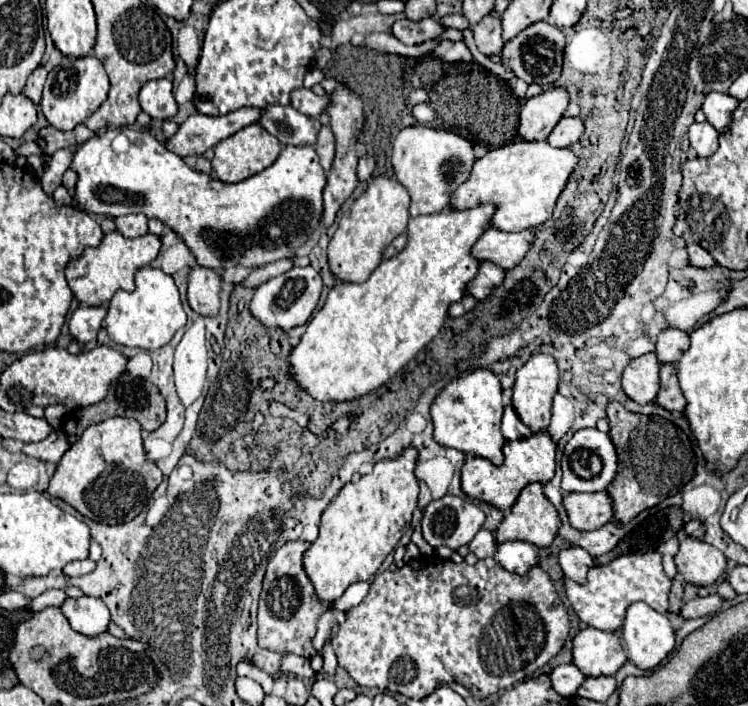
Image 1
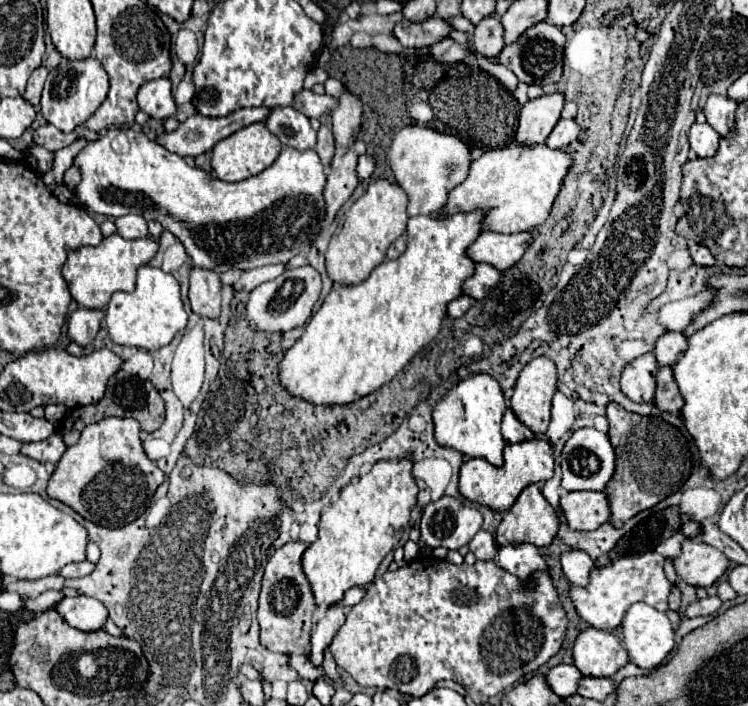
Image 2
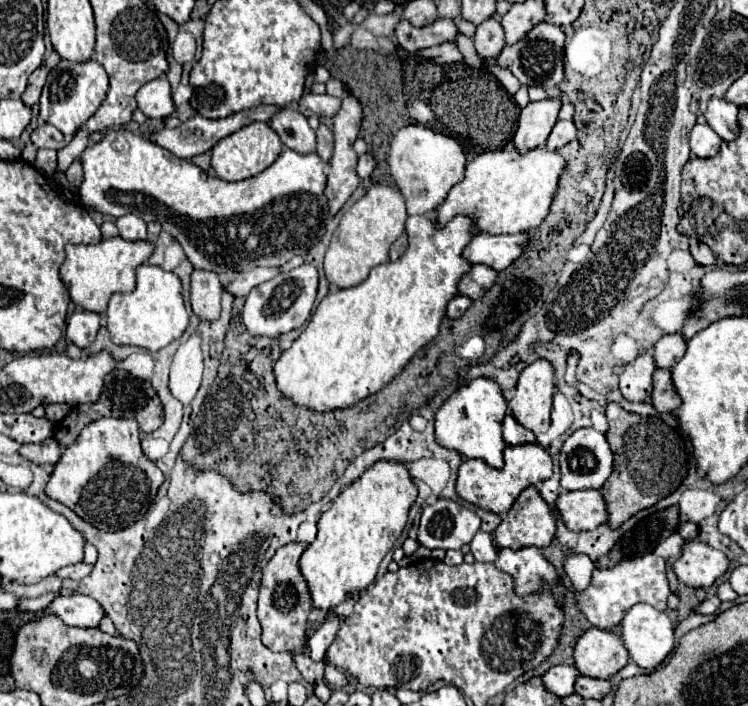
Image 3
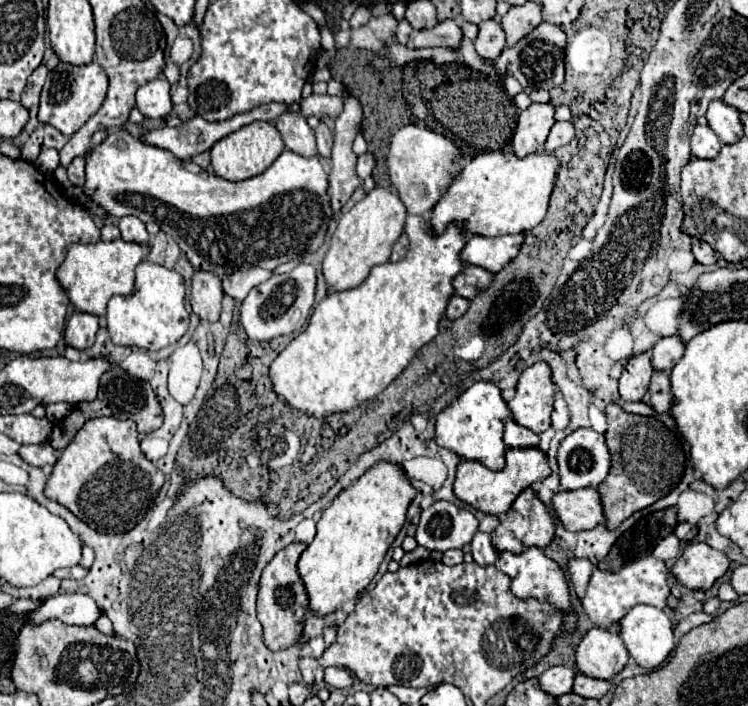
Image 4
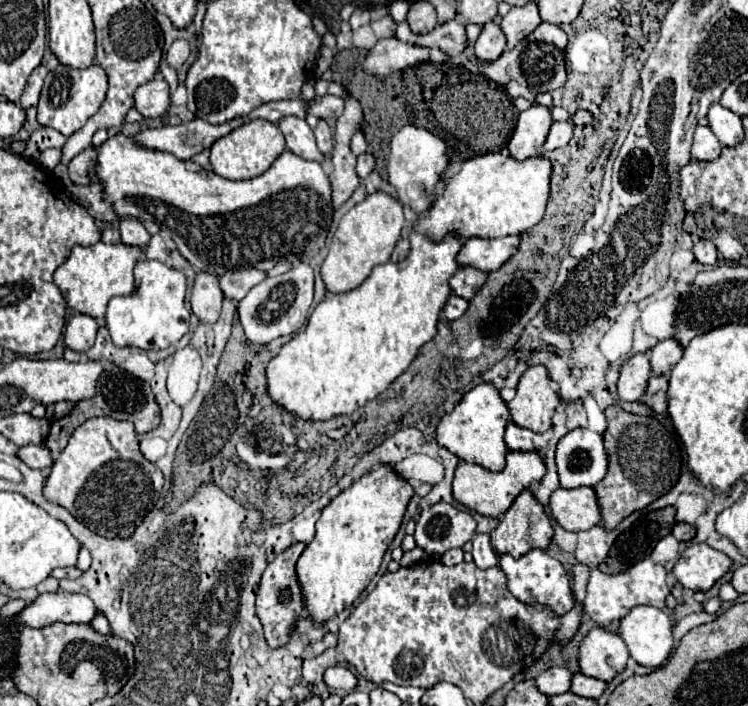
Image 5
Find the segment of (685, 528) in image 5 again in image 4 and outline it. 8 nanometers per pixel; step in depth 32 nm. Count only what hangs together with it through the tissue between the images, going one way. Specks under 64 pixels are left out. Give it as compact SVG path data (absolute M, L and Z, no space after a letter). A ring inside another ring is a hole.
M680 522L680 524L674 528L674 534L676 534L680 540L684 540L684 542L690 542L690 540L694 540L694 538L696 538L696 534L698 534L698 528L696 528L694 524Z

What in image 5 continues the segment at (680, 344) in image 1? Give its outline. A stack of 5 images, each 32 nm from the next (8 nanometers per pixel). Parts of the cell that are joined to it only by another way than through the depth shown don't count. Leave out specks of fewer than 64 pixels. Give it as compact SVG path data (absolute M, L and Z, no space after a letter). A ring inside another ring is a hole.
M668 338L668 340L658 342L658 344L650 350L652 374L654 374L654 376L668 374L668 372L678 364L678 360L682 358L682 352L684 352L682 346L680 346L674 338Z

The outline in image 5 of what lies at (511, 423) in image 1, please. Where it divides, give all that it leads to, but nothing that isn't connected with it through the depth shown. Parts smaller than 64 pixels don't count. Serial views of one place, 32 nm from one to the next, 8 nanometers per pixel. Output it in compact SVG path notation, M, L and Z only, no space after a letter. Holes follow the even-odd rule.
M508 424L504 440L512 452L542 452L546 444L542 434L536 434L526 428L518 428L516 424Z

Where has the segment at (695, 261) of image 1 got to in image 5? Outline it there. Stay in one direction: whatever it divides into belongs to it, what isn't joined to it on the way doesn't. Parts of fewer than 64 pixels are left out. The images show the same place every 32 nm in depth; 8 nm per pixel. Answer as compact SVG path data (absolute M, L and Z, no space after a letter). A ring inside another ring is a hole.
M698 238L696 244L694 244L694 256L700 264L716 264L718 262L718 252L716 252L716 246L710 242L710 240L704 240L704 238Z

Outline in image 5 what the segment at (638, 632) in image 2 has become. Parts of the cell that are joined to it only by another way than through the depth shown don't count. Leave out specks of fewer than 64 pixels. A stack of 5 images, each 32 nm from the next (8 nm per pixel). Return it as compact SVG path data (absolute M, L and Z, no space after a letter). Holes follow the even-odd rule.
M632 608L620 620L618 634L626 642L630 656L642 666L658 668L672 652L672 622L660 608Z

